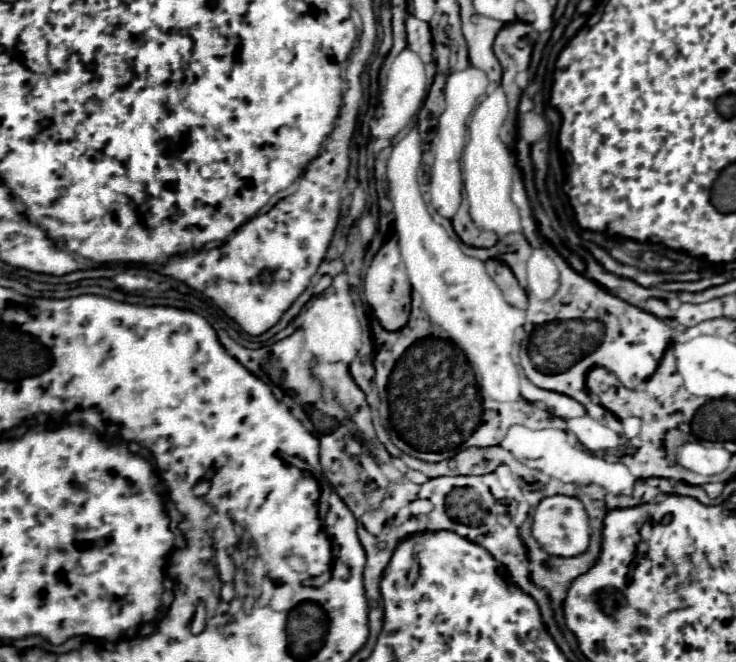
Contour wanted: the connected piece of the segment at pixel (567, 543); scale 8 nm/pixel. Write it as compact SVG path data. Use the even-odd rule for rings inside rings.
M550 496L540 502L534 514L532 524L534 538L542 544L542 548L552 556L580 556L588 550L590 544L590 522L584 504L572 496Z

